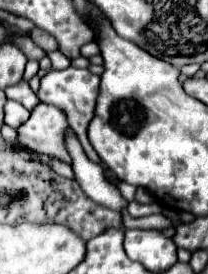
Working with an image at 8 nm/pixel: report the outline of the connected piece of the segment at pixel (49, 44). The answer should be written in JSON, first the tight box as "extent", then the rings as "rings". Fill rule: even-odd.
{"extent":[31,29,59,51],"rings":[[[33,29],[31,31],[31,39],[43,49],[43,51],[53,51],[53,49],[59,49],[57,47],[57,41],[55,41],[55,37],[53,35],[49,35],[47,31],[43,31],[43,29]]]}

